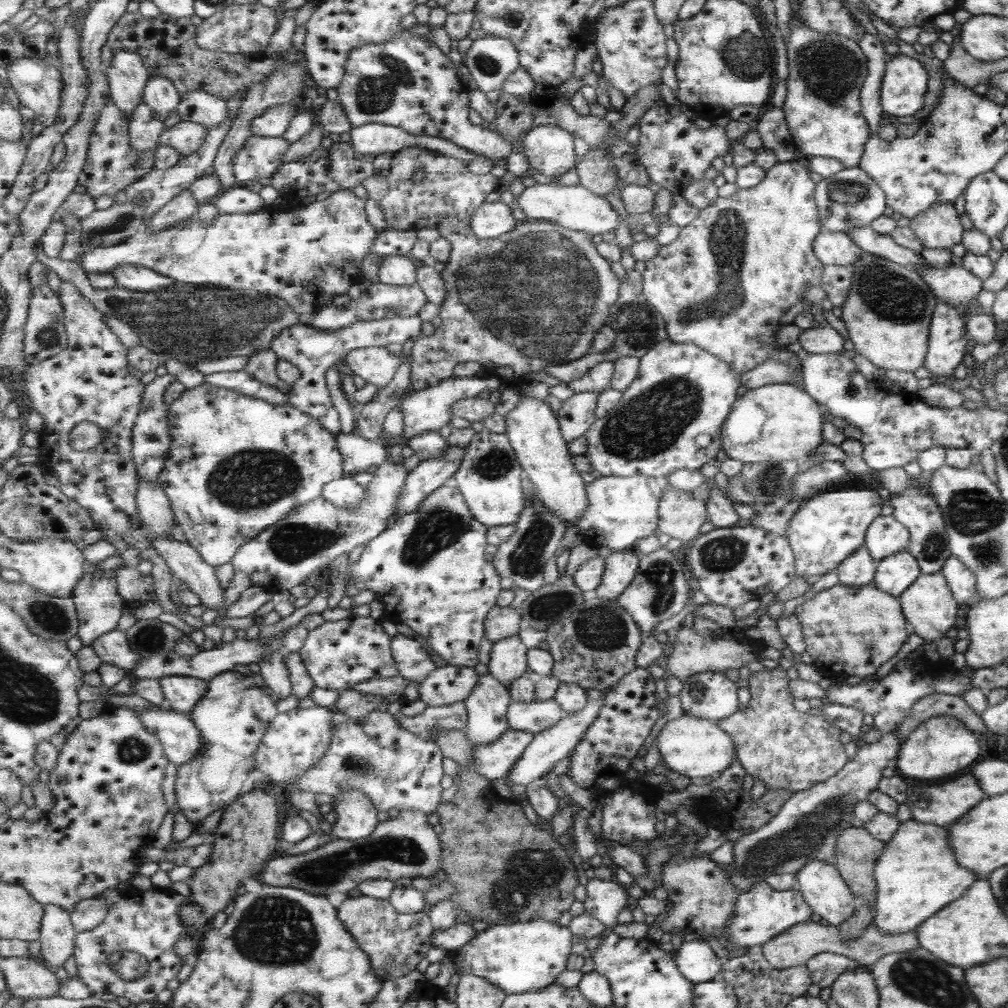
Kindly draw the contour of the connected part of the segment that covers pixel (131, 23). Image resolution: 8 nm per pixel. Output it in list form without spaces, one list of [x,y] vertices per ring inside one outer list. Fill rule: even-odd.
[[[139,11],[126,12],[109,33],[107,45],[113,49],[128,50],[141,55],[141,60],[150,76],[167,77],[174,82],[181,96],[192,90],[205,89],[212,95],[229,100],[233,97],[247,96],[250,88],[264,83],[282,60],[277,53],[253,52],[231,54],[217,50],[205,50],[197,44],[197,24],[191,19],[177,18],[161,12],[154,18],[145,18]]]

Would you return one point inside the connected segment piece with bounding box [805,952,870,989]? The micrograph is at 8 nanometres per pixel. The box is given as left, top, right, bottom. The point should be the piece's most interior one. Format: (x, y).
(823, 967)

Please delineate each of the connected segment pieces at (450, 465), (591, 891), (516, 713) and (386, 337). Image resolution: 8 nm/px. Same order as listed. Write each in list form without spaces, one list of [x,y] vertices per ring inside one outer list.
[[[451,445],[440,457],[423,459],[412,471],[409,471],[395,521],[402,516],[417,512],[420,504],[441,486],[451,483],[466,455],[463,447]]]
[[[594,877],[586,885],[585,912],[598,918],[607,928],[617,926],[623,909],[632,906],[632,899],[625,886],[619,882]]]
[[[554,698],[543,702],[512,701],[508,720],[511,729],[540,733],[555,726],[568,714]]]
[[[419,316],[388,317],[382,320],[357,321],[343,330],[325,331],[317,327],[303,324],[287,327],[281,331],[272,343],[272,350],[279,359],[288,360],[299,368],[300,379],[291,385],[287,394],[289,403],[300,412],[318,420],[327,430],[339,434],[341,418],[331,402],[331,394],[325,382],[325,374],[331,366],[344,362],[346,356],[357,348],[385,347],[387,344],[400,344],[415,342],[421,338],[423,320]]]

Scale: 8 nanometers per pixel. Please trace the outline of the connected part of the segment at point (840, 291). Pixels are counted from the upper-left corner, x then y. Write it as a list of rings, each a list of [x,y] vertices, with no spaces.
[[[823,265],[819,287],[823,289],[827,295],[826,299],[833,307],[841,307],[841,304],[845,302],[849,284],[851,284],[851,272],[846,266]]]

